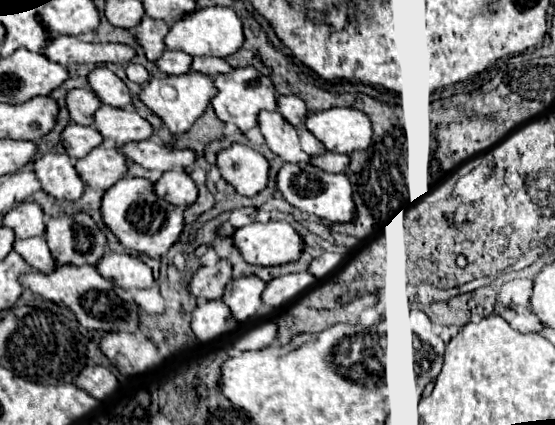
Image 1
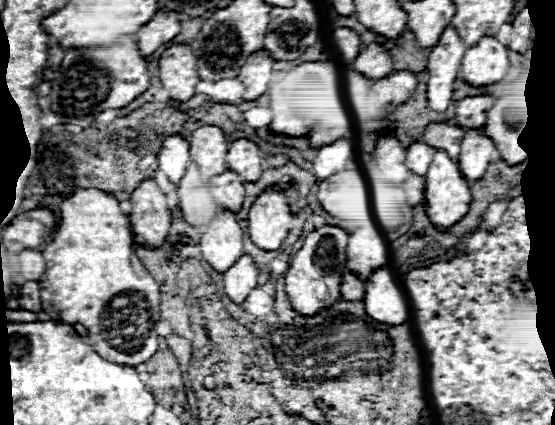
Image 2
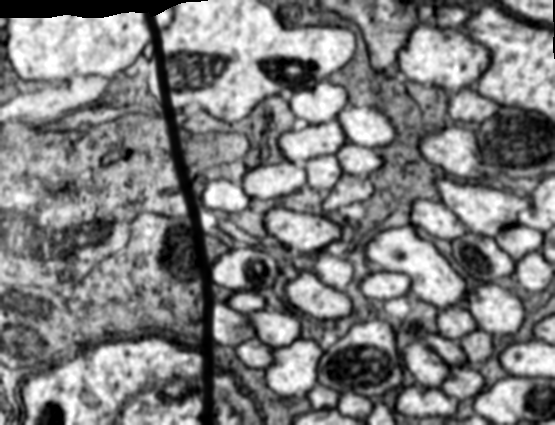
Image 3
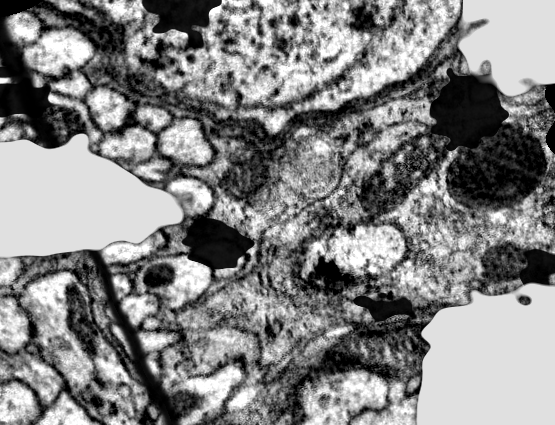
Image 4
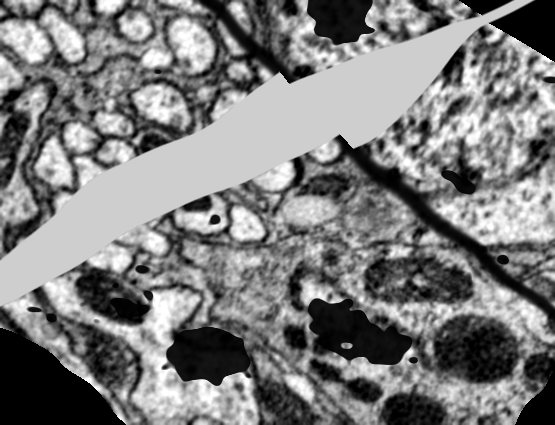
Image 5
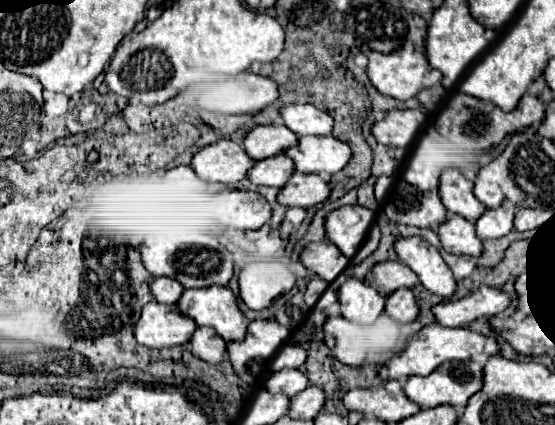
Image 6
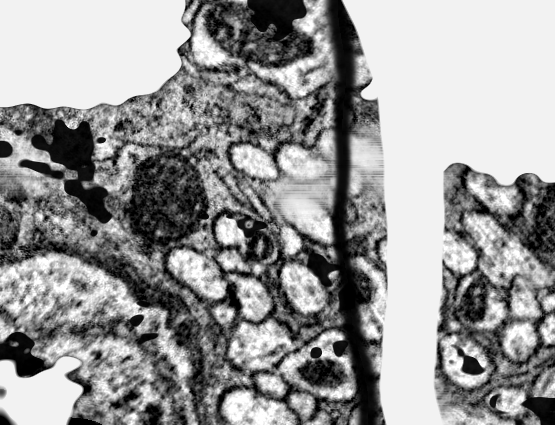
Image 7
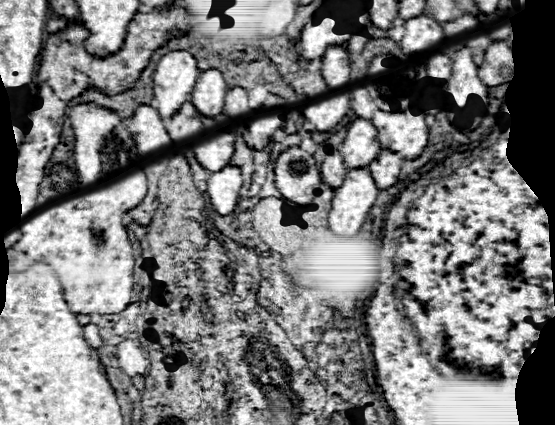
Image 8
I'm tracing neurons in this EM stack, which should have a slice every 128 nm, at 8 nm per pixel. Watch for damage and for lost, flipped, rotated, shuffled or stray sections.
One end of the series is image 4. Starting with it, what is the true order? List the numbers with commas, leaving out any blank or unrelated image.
4, 5, 8, 3, 7, 1, 2, 6

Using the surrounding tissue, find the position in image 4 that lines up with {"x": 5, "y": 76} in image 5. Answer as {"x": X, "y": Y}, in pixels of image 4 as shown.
{"x": 29, "y": 319}

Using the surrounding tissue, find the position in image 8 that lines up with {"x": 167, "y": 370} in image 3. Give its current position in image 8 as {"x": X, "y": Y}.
{"x": 405, "y": 304}

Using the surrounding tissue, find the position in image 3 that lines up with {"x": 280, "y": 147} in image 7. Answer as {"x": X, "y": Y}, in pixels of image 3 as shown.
{"x": 229, "y": 169}

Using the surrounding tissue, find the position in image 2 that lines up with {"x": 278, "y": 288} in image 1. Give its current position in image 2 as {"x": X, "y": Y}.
{"x": 232, "y": 207}

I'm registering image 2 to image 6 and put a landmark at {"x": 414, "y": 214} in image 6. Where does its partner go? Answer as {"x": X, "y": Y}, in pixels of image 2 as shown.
{"x": 289, "y": 40}

